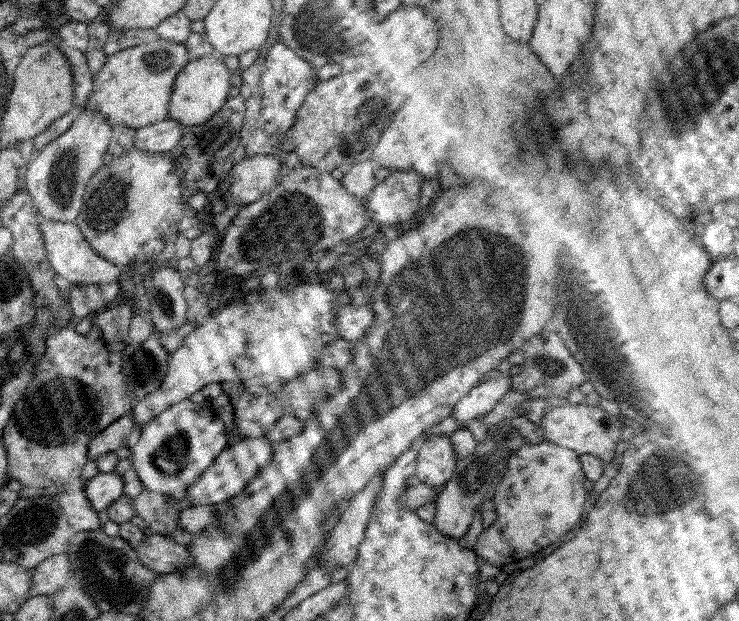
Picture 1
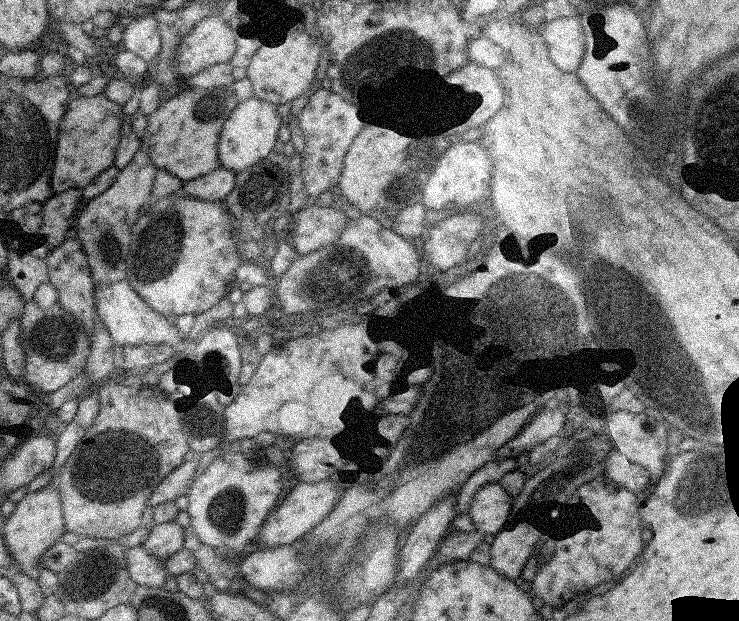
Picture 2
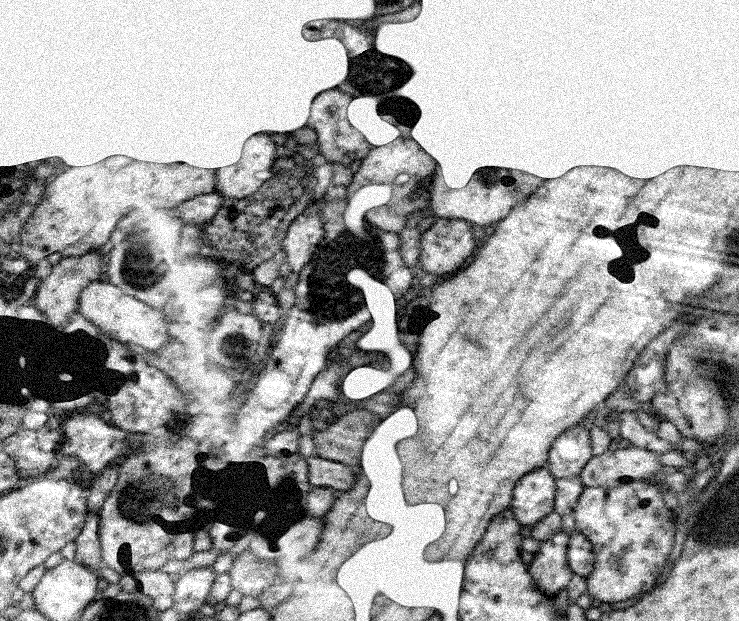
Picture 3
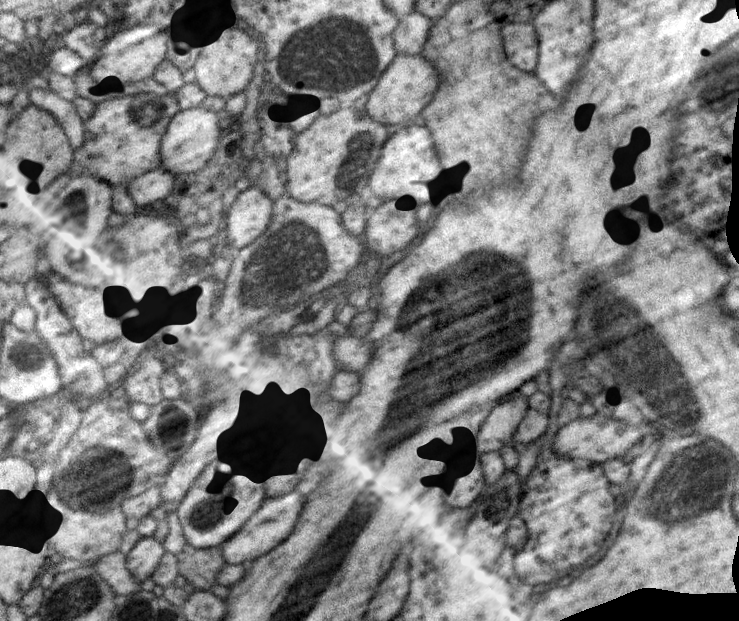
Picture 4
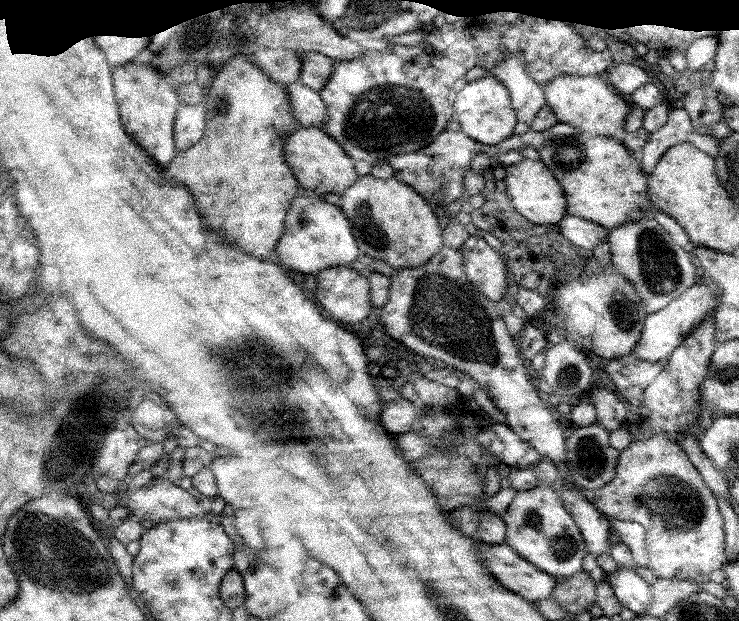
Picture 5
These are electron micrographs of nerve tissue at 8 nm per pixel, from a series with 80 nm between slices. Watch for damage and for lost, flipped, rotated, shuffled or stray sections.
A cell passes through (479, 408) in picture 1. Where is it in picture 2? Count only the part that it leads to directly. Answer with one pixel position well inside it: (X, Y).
(548, 425)

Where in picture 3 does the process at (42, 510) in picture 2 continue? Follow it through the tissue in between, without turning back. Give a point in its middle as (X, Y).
(64, 593)

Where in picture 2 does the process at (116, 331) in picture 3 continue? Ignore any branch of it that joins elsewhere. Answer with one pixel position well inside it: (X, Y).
(130, 320)

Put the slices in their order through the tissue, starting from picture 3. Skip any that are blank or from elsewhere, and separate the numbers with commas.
3, 5, 4, 1, 2

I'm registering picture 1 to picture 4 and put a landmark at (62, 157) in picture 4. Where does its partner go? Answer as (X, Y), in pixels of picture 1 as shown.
(67, 101)

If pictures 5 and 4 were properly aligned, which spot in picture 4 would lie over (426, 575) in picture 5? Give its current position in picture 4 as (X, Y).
(344, 529)

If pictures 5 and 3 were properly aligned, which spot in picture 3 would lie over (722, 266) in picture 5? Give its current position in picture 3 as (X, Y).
(77, 266)

